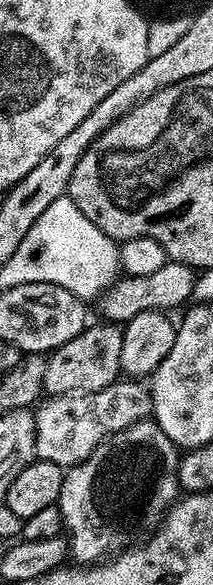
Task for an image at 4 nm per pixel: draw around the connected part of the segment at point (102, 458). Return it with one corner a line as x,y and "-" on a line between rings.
146,419
108,437
102,445
95,447
95,451
91,451
87,459
72,466
63,479
59,502
65,520
63,529
69,542
69,557
77,560
74,562
81,567
96,565
112,558
118,551
130,548
142,535
156,529
179,497
178,460
178,446
163,435
156,421

